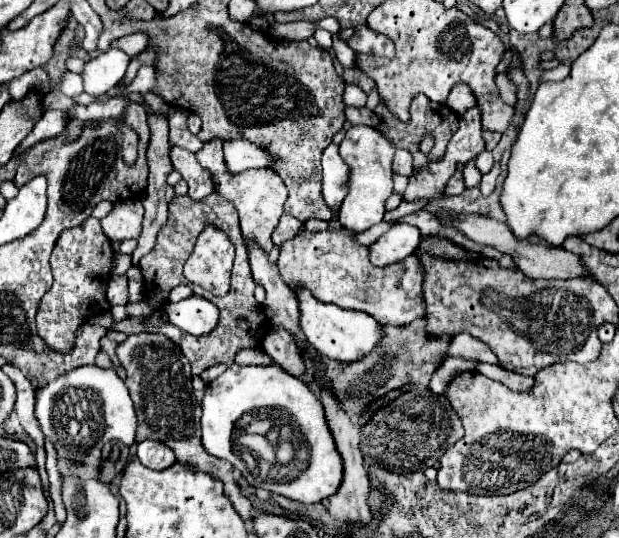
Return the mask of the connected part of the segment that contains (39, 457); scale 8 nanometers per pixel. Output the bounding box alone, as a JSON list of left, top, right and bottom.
[36,447,48,492]

